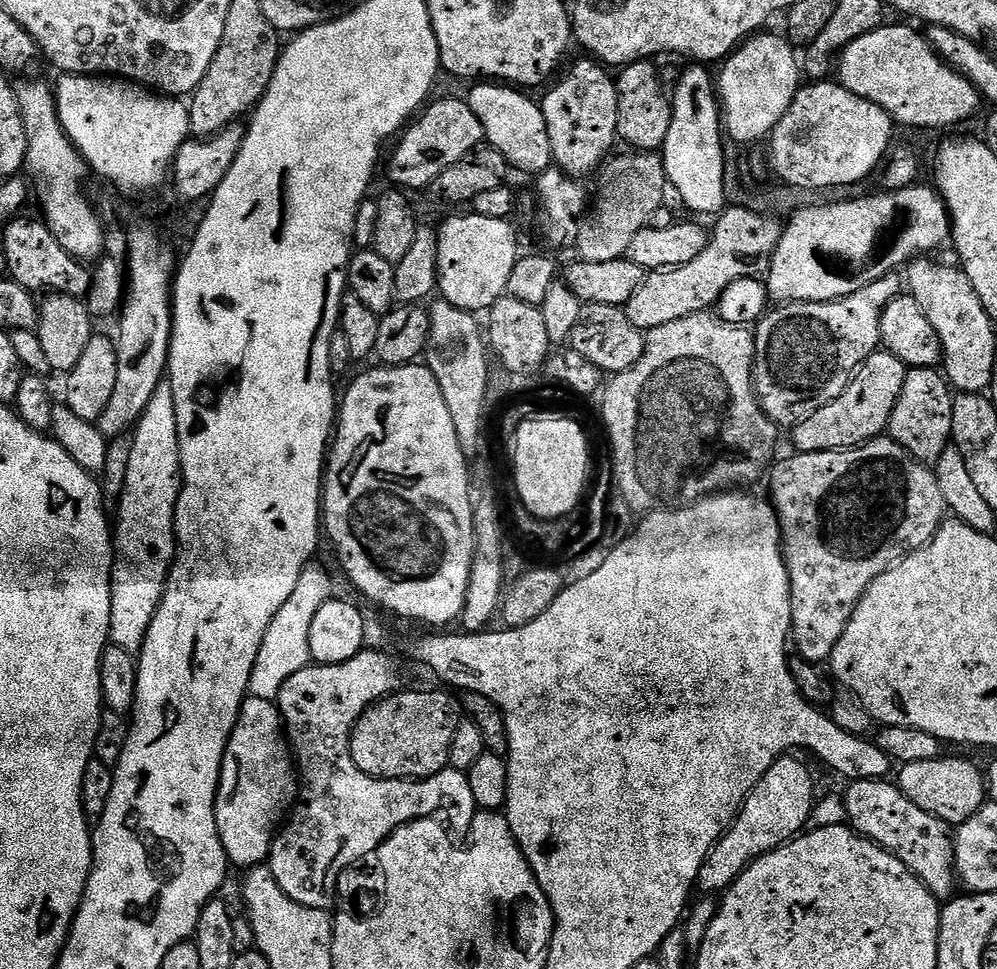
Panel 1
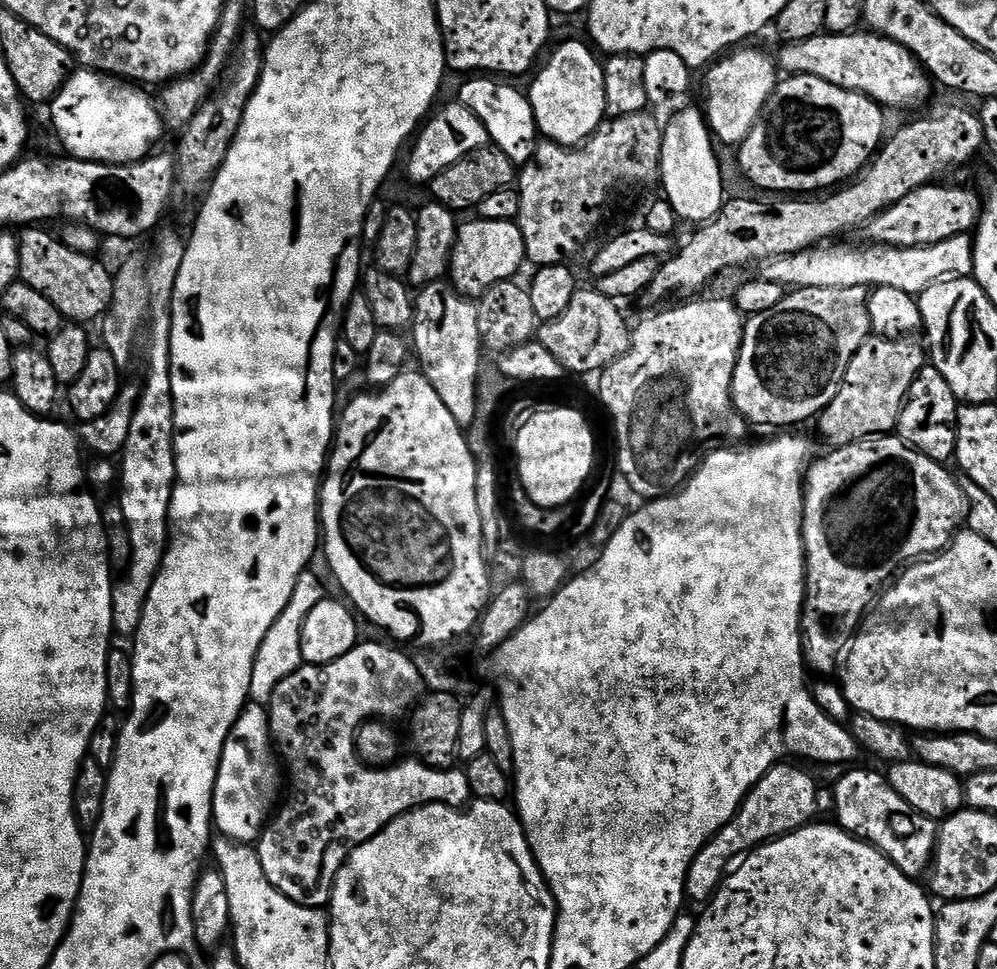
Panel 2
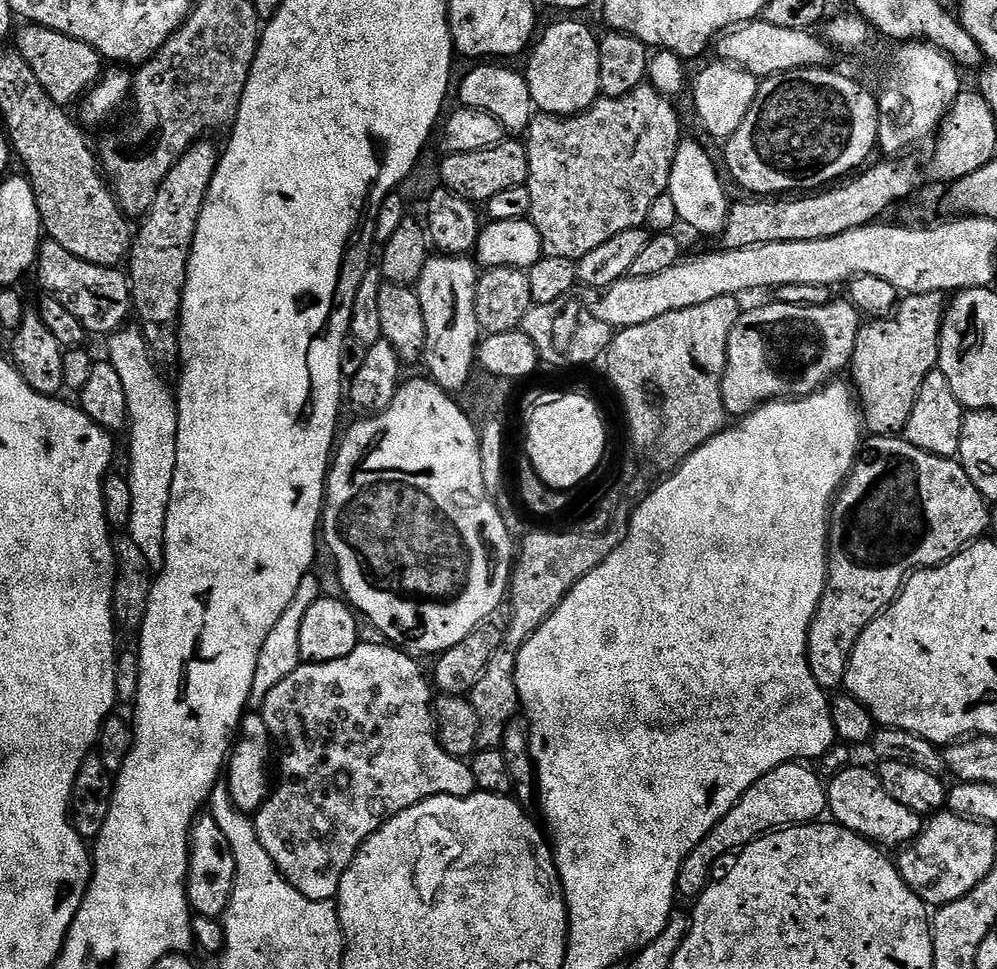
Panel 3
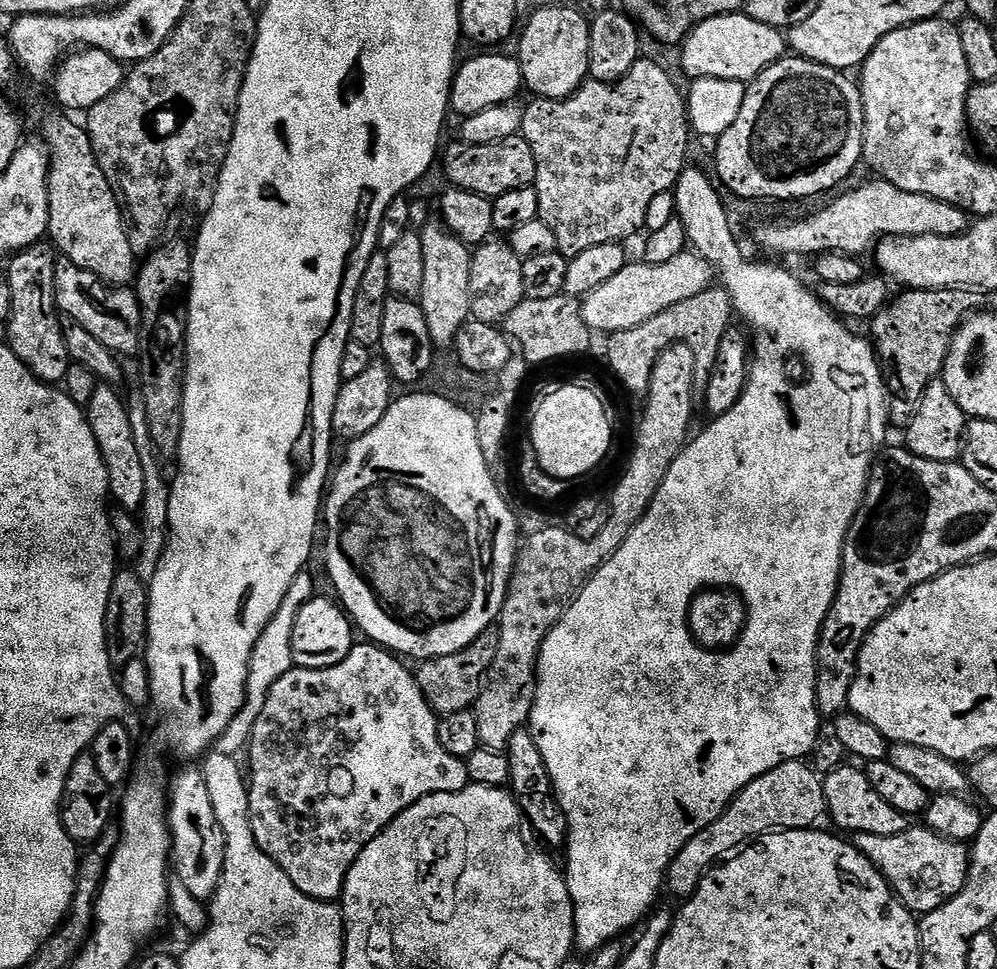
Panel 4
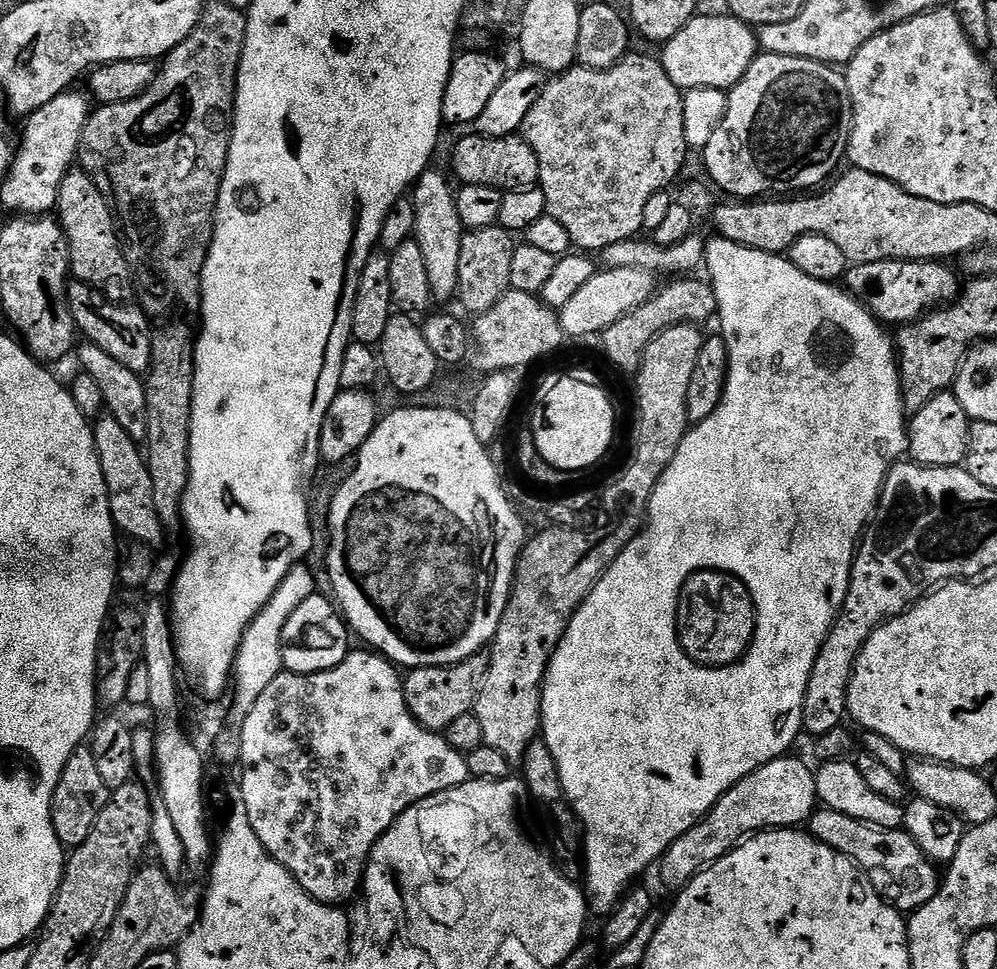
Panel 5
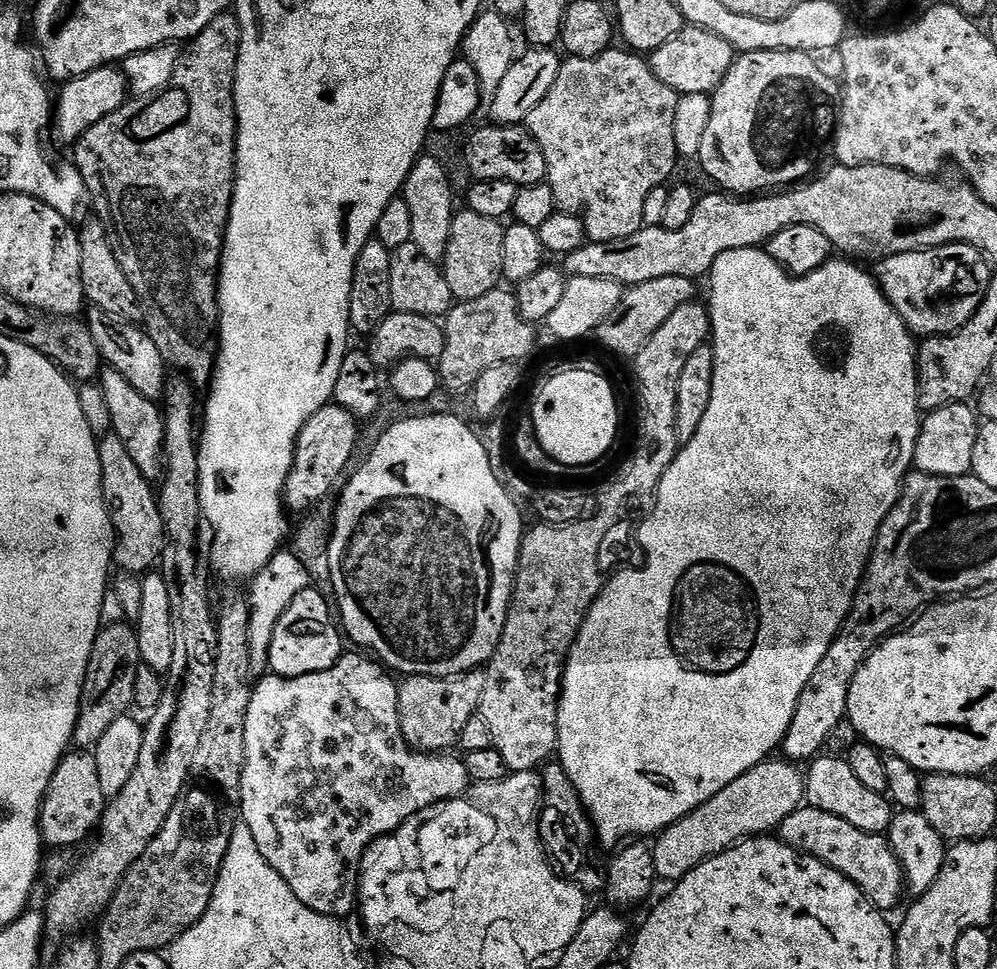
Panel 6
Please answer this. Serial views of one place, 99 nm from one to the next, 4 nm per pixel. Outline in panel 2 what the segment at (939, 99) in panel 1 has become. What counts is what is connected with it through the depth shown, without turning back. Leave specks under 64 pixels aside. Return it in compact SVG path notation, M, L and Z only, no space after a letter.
M853 30L847 34L821 34L809 40L783 45L778 64L785 73L817 76L834 86L860 92L885 109L920 108L932 96L933 81L924 67L898 42L871 31Z

